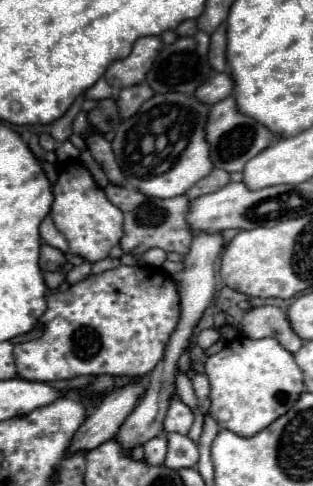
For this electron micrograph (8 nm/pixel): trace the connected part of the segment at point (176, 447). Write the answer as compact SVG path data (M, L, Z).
M166 433L168 439L168 455L164 465L168 469L182 469L182 467L196 467L198 463L198 445L180 433Z

